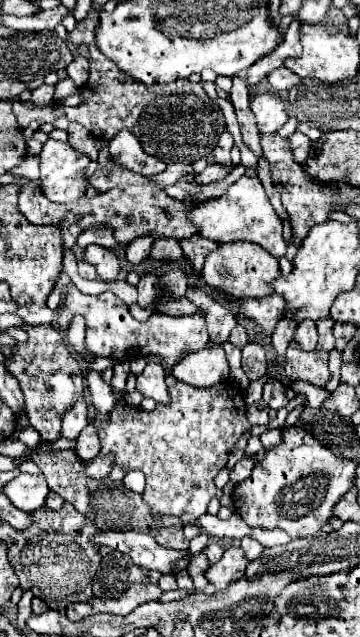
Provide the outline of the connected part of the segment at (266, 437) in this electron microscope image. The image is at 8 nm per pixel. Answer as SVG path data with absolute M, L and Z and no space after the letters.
M270 429L270 431L260 435L260 440L264 449L272 449L272 447L276 447L282 441L282 431L280 429Z

